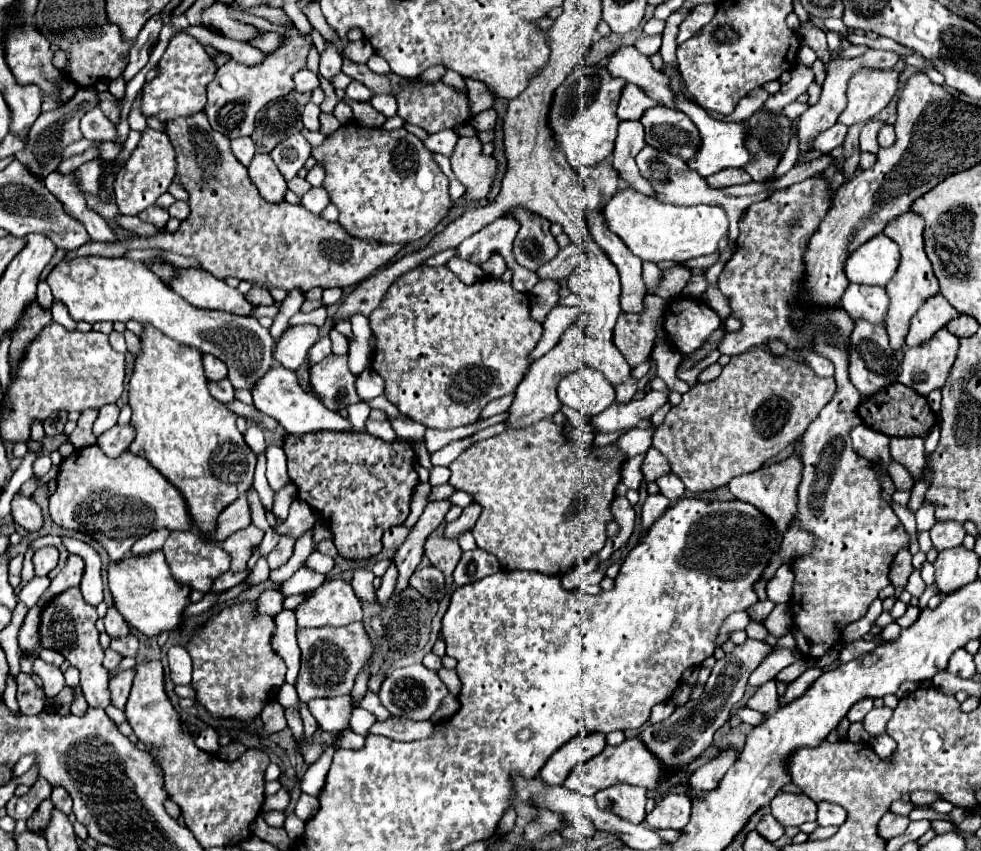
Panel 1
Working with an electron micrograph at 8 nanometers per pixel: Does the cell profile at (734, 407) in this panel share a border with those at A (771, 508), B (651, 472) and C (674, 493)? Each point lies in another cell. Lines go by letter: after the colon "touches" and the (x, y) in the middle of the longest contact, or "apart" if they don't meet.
A: touches (745, 473)
B: touches (664, 456)
C: touches (680, 479)

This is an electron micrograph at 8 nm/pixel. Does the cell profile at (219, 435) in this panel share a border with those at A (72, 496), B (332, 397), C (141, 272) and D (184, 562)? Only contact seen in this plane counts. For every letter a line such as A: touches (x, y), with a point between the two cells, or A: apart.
A: touches (169, 480)
B: apart
C: touches (173, 338)
D: touches (200, 533)

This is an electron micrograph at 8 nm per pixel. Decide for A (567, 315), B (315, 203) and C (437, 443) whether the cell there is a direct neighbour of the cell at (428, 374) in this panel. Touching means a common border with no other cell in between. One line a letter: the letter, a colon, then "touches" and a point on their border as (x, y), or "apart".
A: touches (536, 344)
B: apart
C: touches (452, 428)

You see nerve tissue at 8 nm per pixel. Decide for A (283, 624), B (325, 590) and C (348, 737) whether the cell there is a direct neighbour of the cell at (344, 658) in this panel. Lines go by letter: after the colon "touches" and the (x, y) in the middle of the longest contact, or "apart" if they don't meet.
A: touches (300, 657)
B: touches (329, 625)
C: touches (328, 697)

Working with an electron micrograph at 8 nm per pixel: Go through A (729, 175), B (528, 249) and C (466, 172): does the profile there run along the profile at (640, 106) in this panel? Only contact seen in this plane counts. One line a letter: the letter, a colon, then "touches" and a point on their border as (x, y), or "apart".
A: apart
B: apart
C: apart

